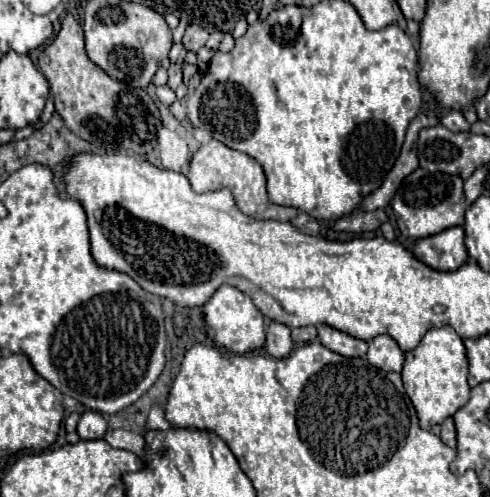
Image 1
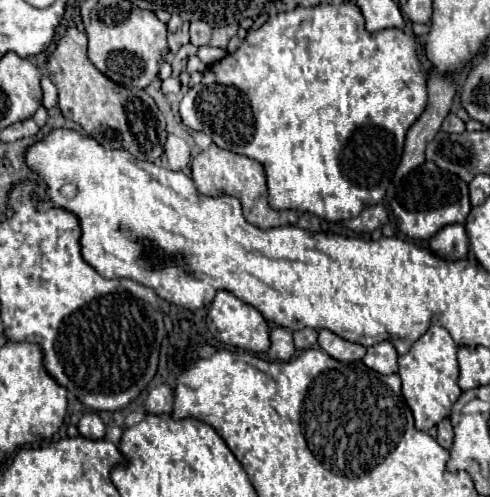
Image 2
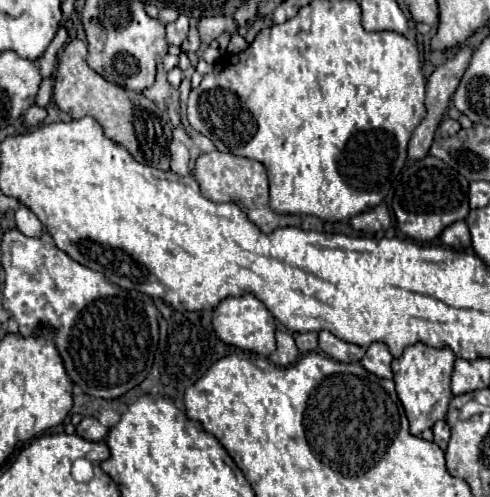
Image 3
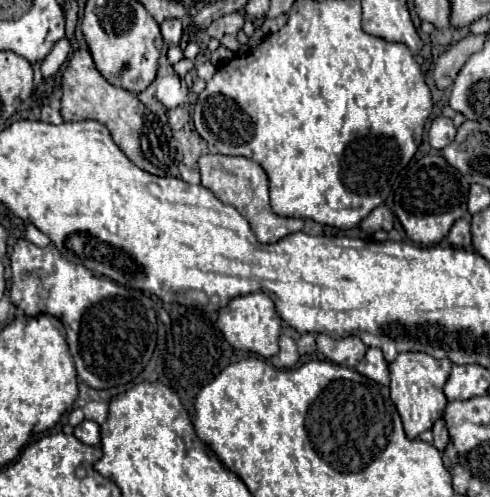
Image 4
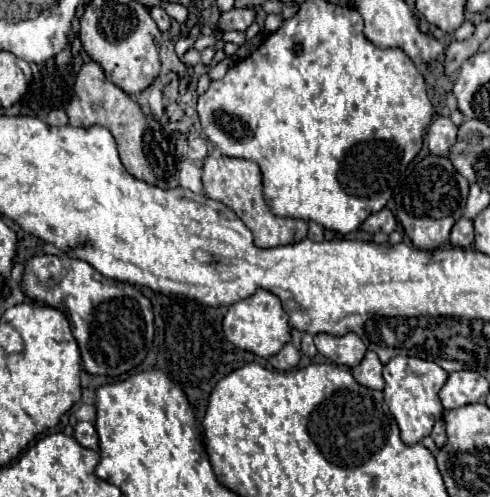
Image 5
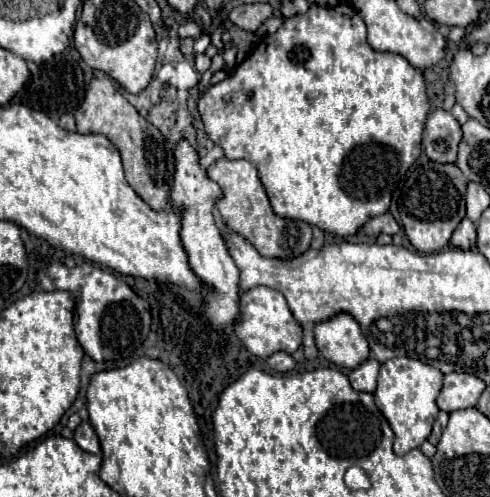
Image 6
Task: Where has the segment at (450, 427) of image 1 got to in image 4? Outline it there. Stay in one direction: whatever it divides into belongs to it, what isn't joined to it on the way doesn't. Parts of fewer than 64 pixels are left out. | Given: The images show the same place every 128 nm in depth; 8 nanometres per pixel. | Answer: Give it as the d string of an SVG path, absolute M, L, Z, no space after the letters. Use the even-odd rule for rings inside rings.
M442 418L436 420L436 424L432 426L432 434L434 434L434 442L432 442L432 444L434 444L440 452L444 452L446 444L448 444L448 430L446 430L446 424L444 424Z

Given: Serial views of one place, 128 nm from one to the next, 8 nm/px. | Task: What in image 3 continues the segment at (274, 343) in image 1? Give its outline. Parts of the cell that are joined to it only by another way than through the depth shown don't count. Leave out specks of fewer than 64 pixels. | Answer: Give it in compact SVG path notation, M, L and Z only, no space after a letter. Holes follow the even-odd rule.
M276 332L276 358L278 358L278 366L284 364L294 364L298 360L298 348L294 344L294 336L290 332Z

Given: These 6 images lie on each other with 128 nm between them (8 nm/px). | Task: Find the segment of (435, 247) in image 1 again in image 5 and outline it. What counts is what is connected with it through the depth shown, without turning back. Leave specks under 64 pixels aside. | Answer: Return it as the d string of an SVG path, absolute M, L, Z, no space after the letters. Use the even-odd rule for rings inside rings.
M460 218L450 234L450 242L452 246L460 246L460 248L468 248L474 244L474 228L472 228L472 220L468 218Z

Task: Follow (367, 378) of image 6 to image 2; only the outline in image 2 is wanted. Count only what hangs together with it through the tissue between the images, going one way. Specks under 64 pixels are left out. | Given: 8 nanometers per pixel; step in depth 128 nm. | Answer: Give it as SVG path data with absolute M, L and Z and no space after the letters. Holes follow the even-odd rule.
M386 340L370 346L366 356L362 358L362 362L368 368L372 368L372 370L376 370L380 374L394 374L394 372L398 372L398 362L396 360L398 360L398 352Z

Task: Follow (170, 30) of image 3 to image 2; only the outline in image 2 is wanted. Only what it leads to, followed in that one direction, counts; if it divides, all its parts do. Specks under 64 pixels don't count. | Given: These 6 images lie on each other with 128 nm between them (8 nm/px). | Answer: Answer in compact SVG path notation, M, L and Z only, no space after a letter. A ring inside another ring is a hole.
M184 22L184 26L182 26L182 30L180 30L180 32L168 34L170 52L172 52L172 54L176 54L176 52L178 52L178 48L180 48L182 44L188 44L188 40L190 40L190 36L188 36L188 24Z

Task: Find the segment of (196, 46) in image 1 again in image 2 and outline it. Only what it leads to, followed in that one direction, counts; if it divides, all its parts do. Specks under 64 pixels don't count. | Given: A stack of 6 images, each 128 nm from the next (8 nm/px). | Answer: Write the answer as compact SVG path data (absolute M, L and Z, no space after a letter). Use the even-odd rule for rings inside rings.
M198 20L198 22L190 22L190 42L194 46L204 46L210 42L210 36L212 36L212 26L204 20Z

